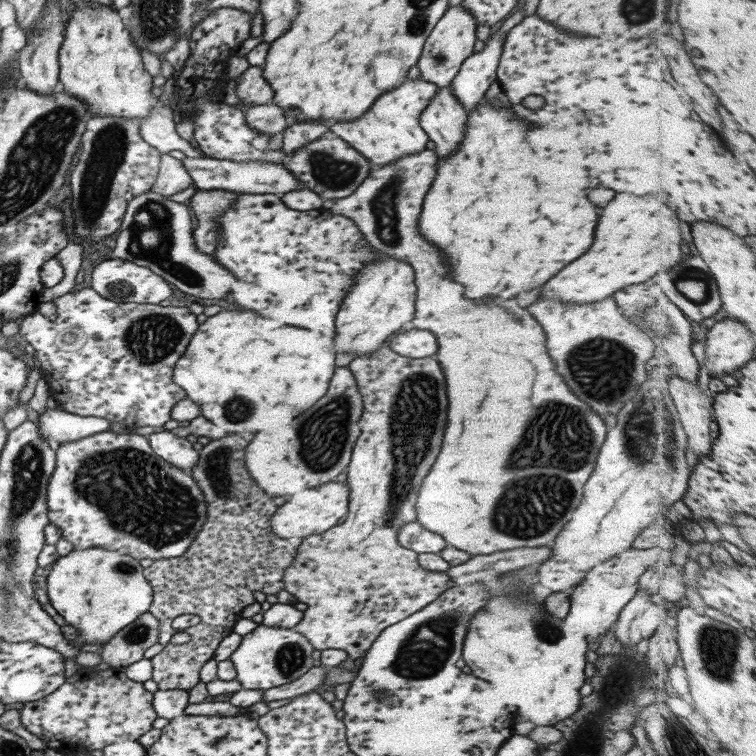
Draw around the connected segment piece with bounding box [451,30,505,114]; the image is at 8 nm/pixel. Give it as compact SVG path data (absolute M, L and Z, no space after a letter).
M499 30L494 32L482 50L474 51L464 59L458 74L451 82L453 93L467 114L476 110L476 105L484 98L485 92L497 80L497 68L505 42L502 37Z

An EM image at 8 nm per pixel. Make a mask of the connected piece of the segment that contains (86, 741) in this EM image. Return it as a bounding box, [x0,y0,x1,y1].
[21,668,159,754]

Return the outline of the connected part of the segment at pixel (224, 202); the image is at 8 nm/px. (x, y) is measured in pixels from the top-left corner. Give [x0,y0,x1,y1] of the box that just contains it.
[190,189,240,255]

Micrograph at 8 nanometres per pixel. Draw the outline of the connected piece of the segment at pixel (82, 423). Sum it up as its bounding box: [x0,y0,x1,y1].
[38,408,111,446]

